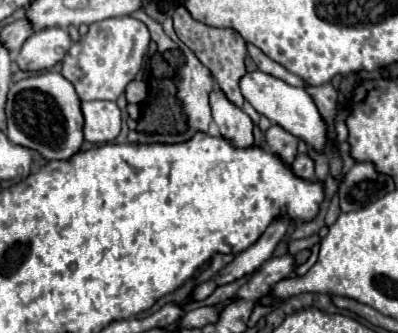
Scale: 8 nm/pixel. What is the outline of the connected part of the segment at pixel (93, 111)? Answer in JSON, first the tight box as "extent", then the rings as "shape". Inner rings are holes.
{"extent":[82,101,120,143],"shape":[[[82,101],[84,139],[110,143],[120,133],[120,109],[114,101]]]}

